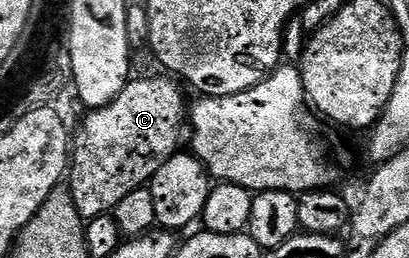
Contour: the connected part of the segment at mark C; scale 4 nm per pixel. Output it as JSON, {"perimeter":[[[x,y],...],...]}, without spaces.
{"perimeter":[[[160,75],[149,76],[146,80],[130,79],[123,91],[106,108],[92,109],[81,133],[78,136],[76,133],[75,147],[71,152],[71,167],[67,172],[67,187],[73,195],[79,214],[86,221],[112,213],[117,204],[123,202],[127,194],[131,194],[131,190],[146,187],[165,160],[178,155],[181,131],[184,128],[186,131],[187,128],[187,104],[185,108],[182,85],[168,75]]]}

